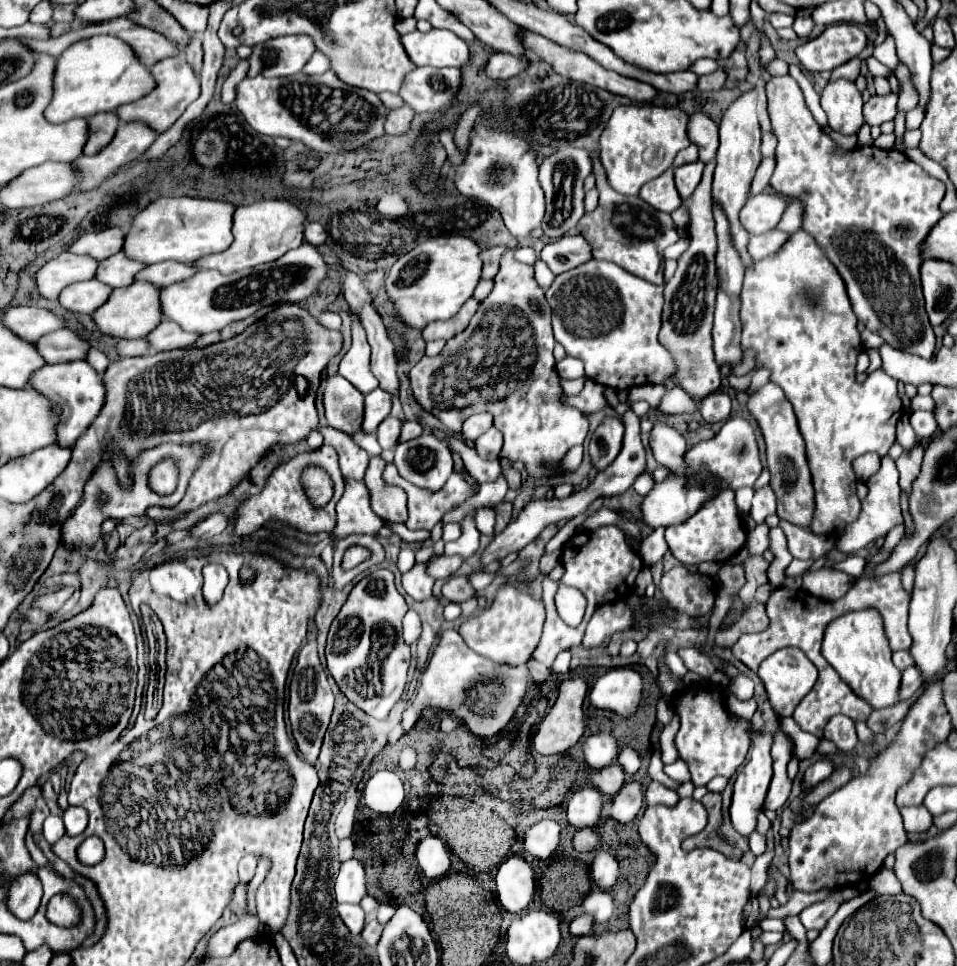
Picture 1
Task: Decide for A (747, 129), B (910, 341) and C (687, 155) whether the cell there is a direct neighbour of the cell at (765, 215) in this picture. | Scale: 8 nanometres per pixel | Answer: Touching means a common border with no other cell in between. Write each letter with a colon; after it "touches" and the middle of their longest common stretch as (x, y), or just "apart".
A: touches (740, 221)
B: touches (778, 194)
C: apart

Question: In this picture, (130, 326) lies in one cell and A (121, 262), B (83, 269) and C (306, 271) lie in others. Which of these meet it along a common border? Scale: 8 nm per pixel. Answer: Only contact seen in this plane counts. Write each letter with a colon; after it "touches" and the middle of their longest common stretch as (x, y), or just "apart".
A: touches (124, 286)
B: apart
C: touches (160, 303)

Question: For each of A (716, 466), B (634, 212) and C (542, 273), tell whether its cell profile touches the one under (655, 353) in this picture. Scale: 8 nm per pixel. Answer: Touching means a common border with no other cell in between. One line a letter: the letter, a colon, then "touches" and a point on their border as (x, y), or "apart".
A: apart
B: touches (628, 271)
C: touches (550, 283)

